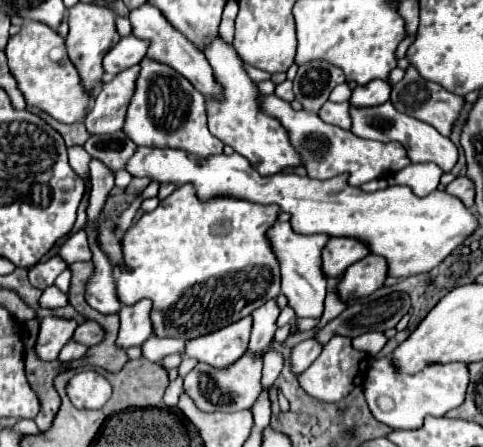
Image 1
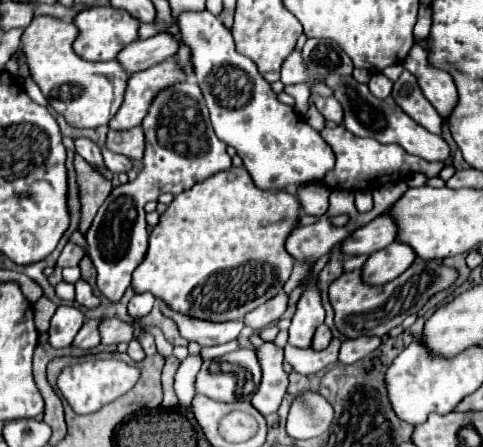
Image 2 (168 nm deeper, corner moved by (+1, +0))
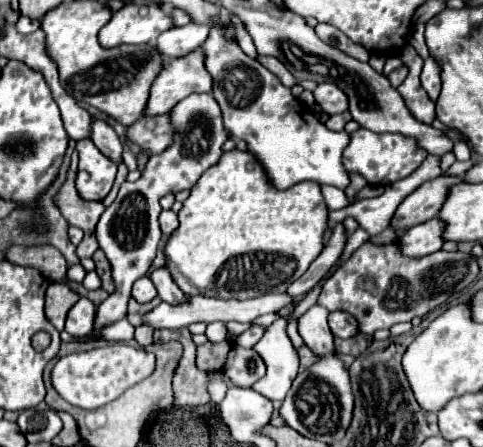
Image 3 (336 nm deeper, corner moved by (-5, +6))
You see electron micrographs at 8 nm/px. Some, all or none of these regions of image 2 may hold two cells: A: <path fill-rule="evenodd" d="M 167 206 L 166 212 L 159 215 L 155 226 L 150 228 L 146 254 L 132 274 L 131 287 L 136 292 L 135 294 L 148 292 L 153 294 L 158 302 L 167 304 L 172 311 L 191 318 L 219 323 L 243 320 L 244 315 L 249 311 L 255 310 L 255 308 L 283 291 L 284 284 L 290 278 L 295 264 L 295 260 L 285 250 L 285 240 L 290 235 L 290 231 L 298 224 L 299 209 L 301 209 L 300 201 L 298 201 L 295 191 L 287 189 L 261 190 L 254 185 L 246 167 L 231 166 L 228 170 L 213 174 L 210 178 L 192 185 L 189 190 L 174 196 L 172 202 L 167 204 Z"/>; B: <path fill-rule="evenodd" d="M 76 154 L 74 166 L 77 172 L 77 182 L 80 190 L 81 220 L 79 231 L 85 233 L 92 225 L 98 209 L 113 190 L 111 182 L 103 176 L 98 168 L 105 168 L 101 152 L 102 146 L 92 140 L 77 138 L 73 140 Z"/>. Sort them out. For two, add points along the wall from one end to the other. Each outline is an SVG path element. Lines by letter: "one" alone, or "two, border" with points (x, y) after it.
A: one
B: two, border (76, 153), (87, 161), (97, 168)

